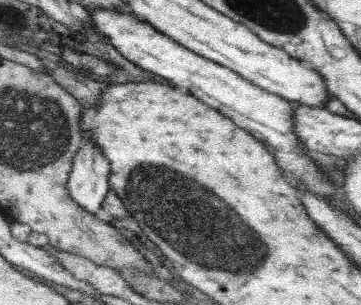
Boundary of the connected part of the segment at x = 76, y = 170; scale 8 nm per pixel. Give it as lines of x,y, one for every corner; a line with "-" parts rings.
83,139
72,163
67,189
70,198
85,211
94,214
109,195
110,165
98,147

